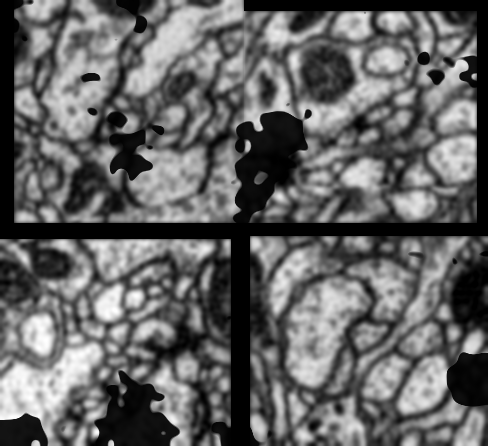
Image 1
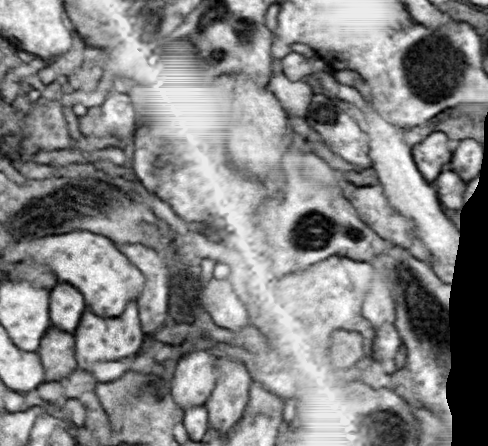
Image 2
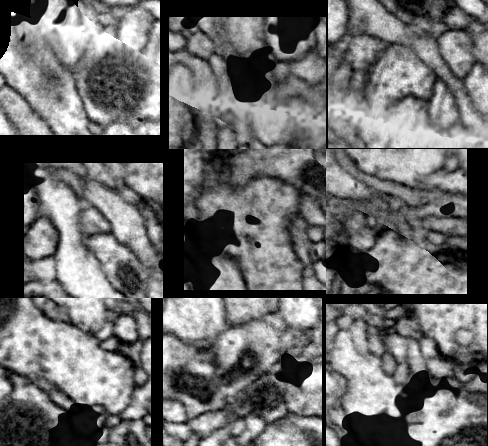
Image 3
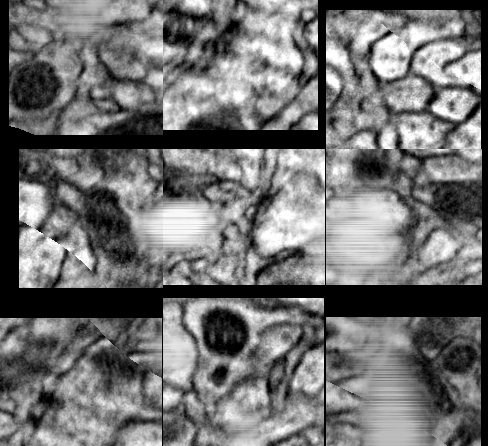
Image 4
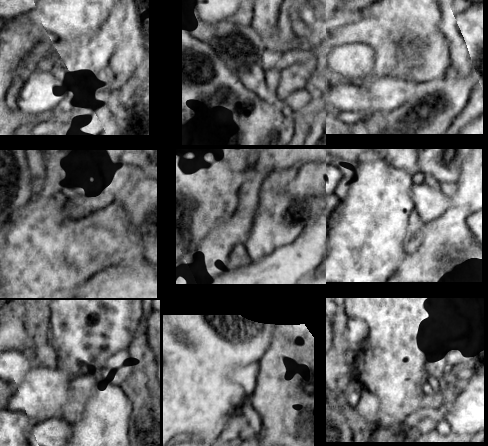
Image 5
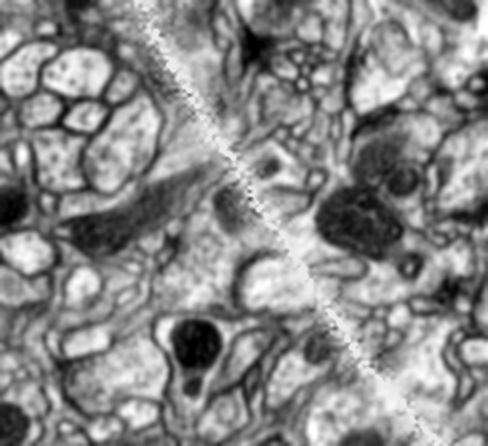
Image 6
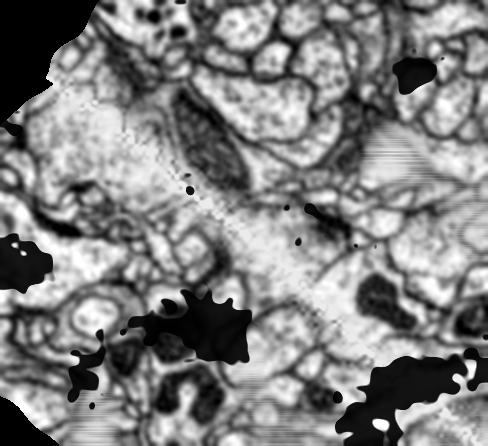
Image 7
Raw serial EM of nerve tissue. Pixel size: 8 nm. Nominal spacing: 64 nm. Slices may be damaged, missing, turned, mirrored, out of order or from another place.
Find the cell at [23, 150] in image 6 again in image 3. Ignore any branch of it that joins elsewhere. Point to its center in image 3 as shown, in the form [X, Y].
[362, 53]

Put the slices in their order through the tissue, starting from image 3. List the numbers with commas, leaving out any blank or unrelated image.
3, 1, 5, 7, 2, 4, 6

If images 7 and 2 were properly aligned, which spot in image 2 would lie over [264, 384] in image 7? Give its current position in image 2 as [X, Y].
[275, 88]

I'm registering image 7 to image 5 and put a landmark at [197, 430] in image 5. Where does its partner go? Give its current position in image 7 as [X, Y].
[67, 299]

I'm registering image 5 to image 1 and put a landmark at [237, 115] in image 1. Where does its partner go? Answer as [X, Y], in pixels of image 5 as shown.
[235, 185]

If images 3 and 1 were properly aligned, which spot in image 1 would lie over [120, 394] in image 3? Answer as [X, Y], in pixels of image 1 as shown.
[61, 130]

